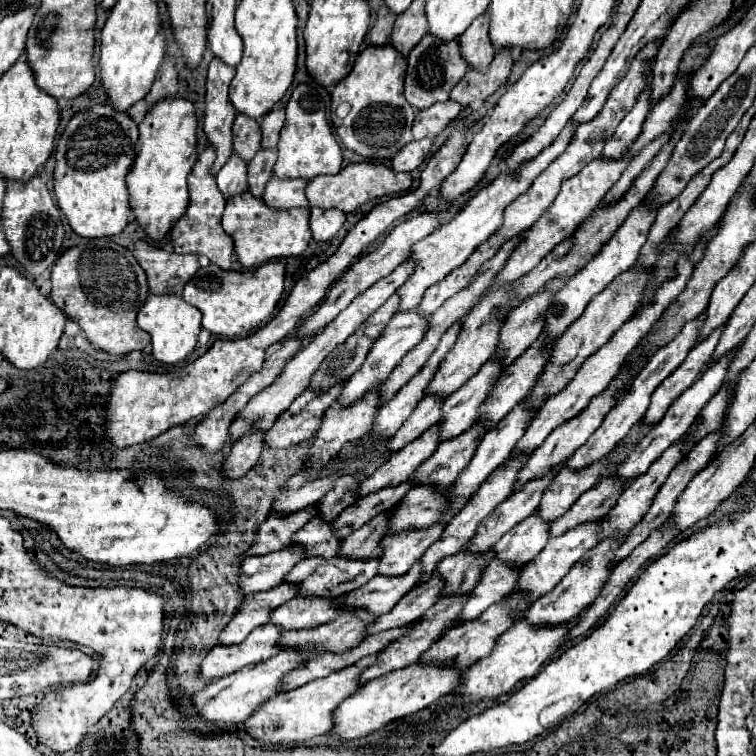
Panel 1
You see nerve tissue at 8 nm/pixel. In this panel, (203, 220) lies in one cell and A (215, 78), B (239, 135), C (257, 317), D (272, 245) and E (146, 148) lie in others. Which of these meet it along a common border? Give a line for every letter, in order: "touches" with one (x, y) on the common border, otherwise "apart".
A: touches (213, 160)
B: apart
C: touches (220, 267)
D: touches (225, 231)
E: touches (188, 192)

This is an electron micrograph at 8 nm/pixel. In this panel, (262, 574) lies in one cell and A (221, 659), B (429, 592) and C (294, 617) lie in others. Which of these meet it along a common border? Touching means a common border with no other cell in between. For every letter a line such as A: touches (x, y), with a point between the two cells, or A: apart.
A: apart
B: apart
C: apart

